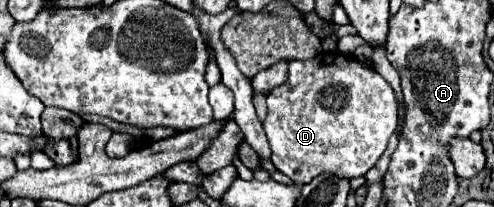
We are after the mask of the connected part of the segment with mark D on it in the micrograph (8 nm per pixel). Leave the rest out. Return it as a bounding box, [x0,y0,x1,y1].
[263,52,397,184]

